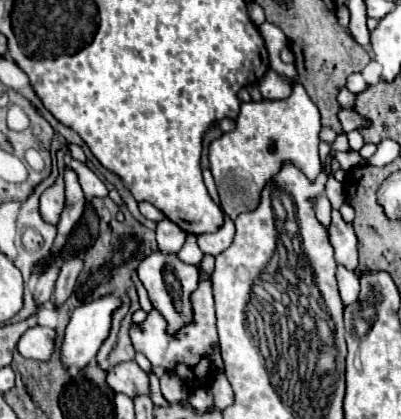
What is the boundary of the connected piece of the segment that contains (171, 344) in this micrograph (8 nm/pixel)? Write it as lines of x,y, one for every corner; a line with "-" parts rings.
200,281
198,289
194,291
192,305
194,305
194,325
186,325
186,329
182,329
182,333
178,333
178,337
170,337
166,333
166,321
162,321
162,315
156,309
152,309
152,313
148,315
148,319
144,321
142,327
130,329
130,337
132,337
136,351
144,353
152,365
162,365
164,369
178,373
182,379
186,379
186,357
194,357
194,355
196,355
194,375
196,377
212,375
210,351
212,351
212,345
218,341
218,333
216,333
216,325
214,325
214,299
210,293
210,281

